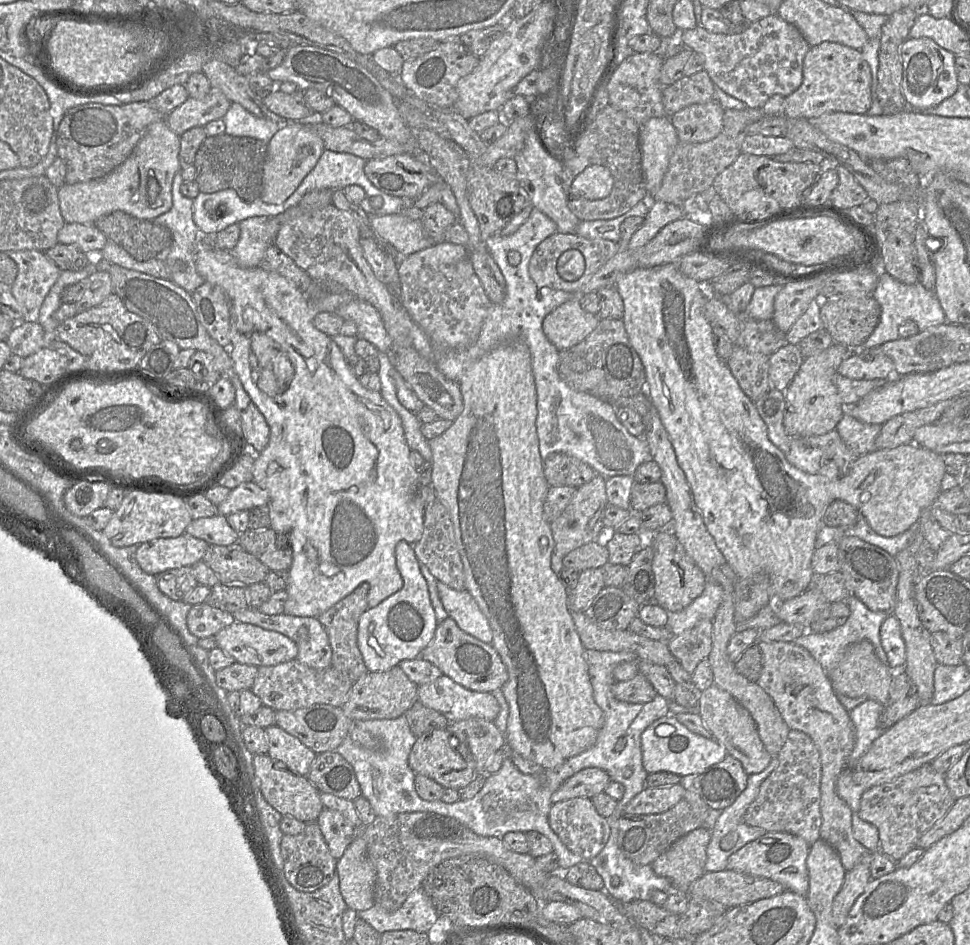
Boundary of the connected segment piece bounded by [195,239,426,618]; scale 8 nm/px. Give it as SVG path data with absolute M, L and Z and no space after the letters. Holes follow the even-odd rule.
M197 240L195 253L195 267L198 274L205 282L220 286L230 301L230 357L234 364L234 370L239 377L245 391L252 402L264 416L270 428L270 437L266 447L255 453L253 465L253 481L270 495L270 528L284 540L284 546L291 547L293 558L292 564L287 571L286 592L288 594L284 605L284 614L300 617L318 617L338 601L352 593L362 583L369 586L367 593L367 604L373 608L383 600L399 591L403 586L403 579L397 569L395 560L396 545L400 541L406 541L411 545L418 542L423 534L424 510L426 503L423 502L418 492L419 472L415 470L410 460L410 448L406 443L401 418L397 412L384 400L380 392L369 390L363 387L359 377L355 376L349 368L348 361L344 357L338 345L332 337L326 335L313 325L314 310L311 308L309 298L302 293L294 284L277 272L266 266L246 268L240 266L230 251L220 250L217 247L209 246ZM254 332L261 332L268 335L273 341L280 345L283 352L289 358L294 375L281 395L268 396L257 386L257 378L260 375L260 364L263 360L263 349L257 341L253 341Z

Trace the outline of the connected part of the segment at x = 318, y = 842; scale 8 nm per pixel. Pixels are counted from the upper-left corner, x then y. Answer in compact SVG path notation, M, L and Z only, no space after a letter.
M316 822L305 824L304 830L297 835L283 834L281 855L289 883L298 891L315 892L327 885L333 878L337 859L331 855L318 824Z

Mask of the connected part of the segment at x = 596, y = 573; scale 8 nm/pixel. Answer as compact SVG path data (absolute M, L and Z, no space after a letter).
M604 568L581 571L577 584L568 592L570 610L585 611L604 587Z

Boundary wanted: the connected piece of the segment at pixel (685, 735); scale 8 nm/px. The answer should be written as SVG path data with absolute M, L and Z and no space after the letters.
M671 715L654 721L642 732L641 749L643 767L648 774L671 772L689 780L728 755L725 747L715 739L691 732Z

